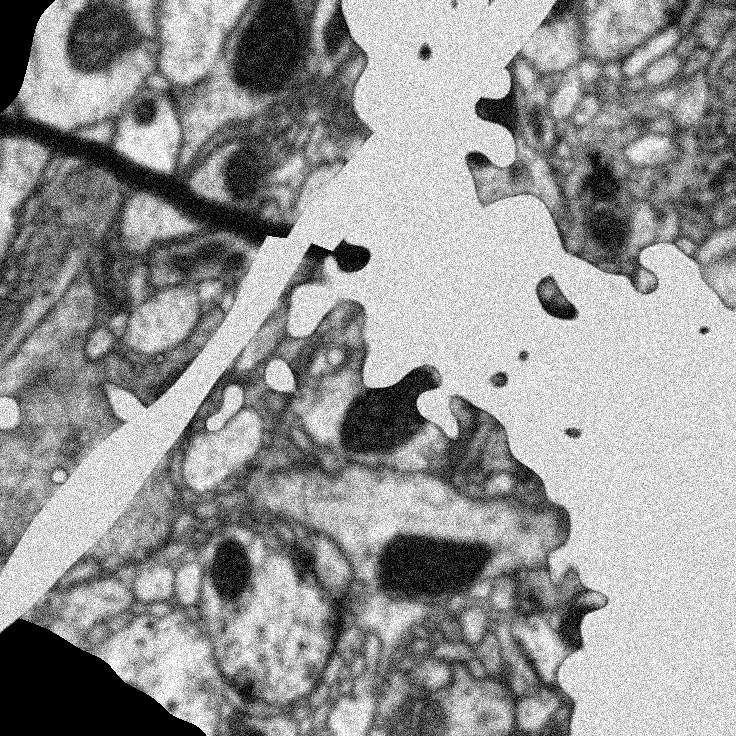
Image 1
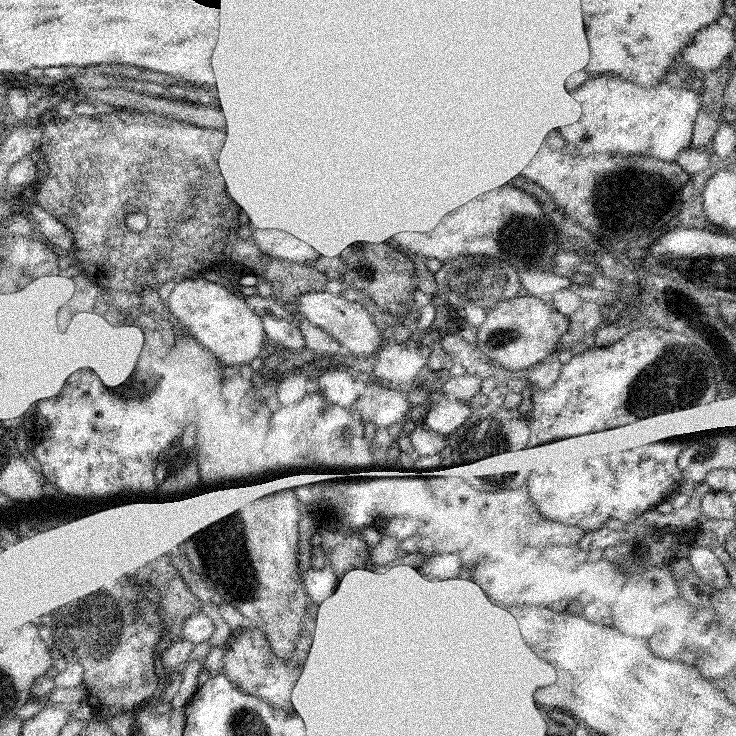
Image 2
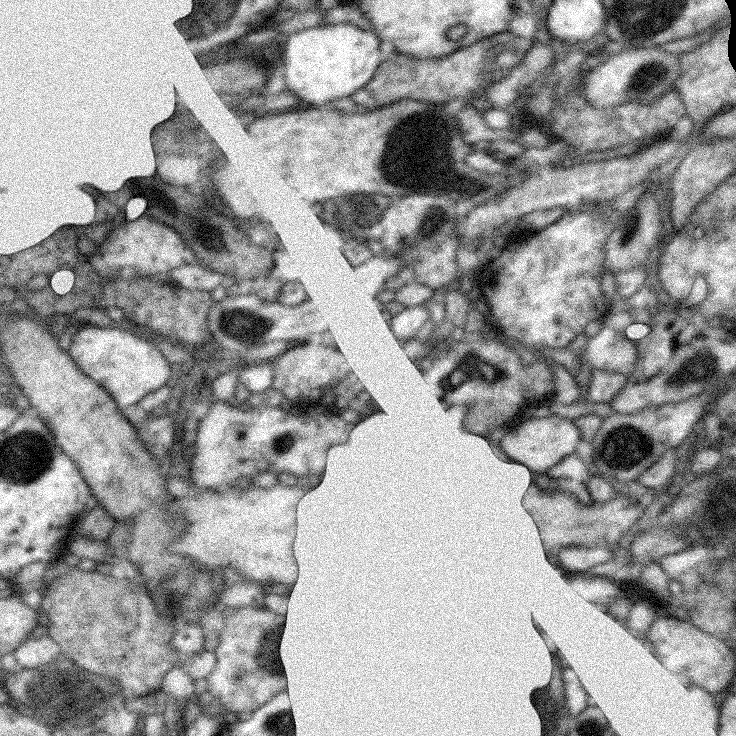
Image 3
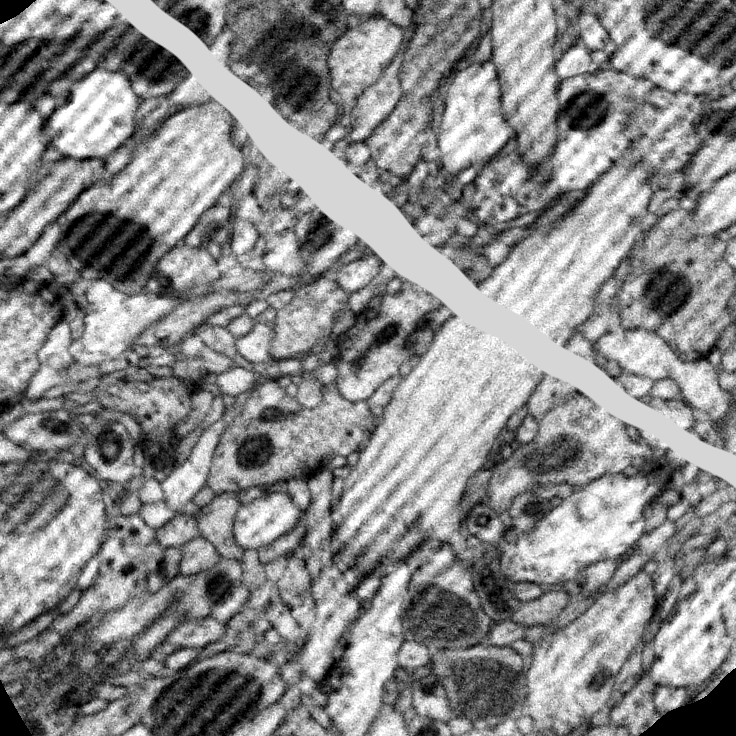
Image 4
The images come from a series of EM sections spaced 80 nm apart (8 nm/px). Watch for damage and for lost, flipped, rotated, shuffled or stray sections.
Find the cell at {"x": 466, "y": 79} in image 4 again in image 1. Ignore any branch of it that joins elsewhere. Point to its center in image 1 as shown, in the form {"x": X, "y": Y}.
{"x": 211, "y": 454}

